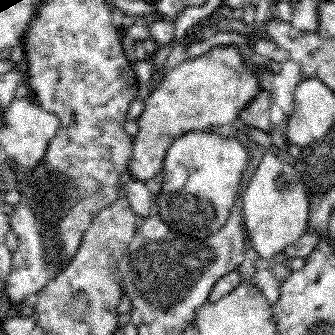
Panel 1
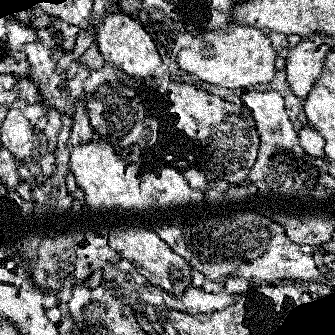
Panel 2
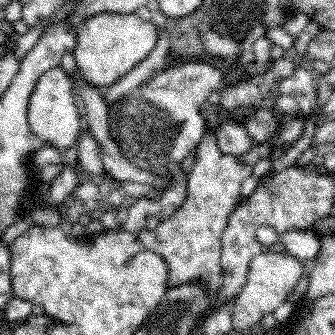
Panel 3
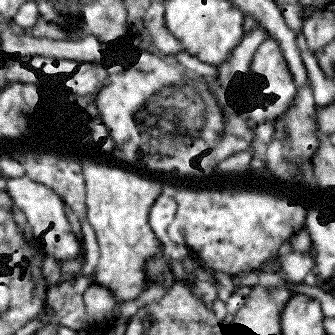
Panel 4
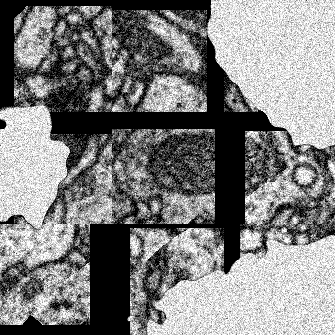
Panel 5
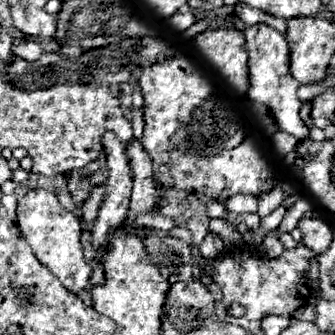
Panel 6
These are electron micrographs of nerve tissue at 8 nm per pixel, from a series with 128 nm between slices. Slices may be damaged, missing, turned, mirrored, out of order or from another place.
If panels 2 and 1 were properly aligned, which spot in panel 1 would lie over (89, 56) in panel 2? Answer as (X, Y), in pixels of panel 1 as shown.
(299, 70)

